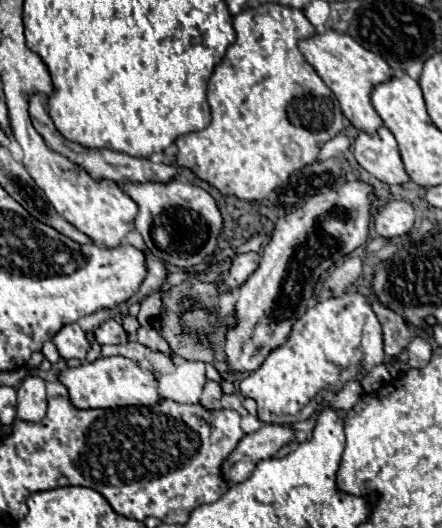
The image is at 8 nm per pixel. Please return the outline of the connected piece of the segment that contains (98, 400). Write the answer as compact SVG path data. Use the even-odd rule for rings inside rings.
M124 356L100 358L96 362L80 364L76 368L66 368L58 374L58 380L68 388L70 402L82 410L114 406L150 406L160 400L156 376Z

